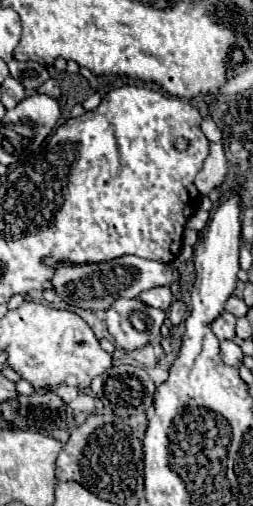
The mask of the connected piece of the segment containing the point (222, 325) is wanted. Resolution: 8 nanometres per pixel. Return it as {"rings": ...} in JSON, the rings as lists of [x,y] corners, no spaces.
{"rings":[[[223,311],[213,323],[211,329],[217,339],[233,339],[235,337],[235,315]]]}

